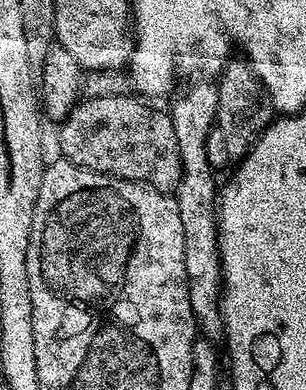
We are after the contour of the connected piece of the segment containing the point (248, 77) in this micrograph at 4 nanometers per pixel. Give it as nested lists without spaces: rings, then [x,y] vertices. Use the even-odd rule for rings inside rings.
[[[229,60],[224,69],[219,71],[218,85],[218,112],[216,113],[215,129],[222,132],[226,139],[226,152],[229,159],[239,160],[247,156],[252,146],[262,136],[262,132],[272,123],[274,111],[266,97],[264,85],[258,80],[247,61]]]

